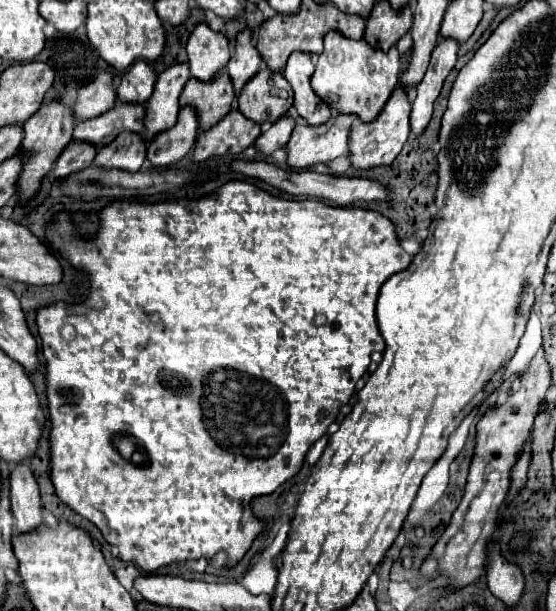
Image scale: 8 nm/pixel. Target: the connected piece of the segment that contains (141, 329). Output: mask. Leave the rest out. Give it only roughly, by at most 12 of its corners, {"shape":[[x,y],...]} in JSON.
{"shape":[[114,201],[36,317],[146,573],[266,527],[386,345],[376,211]]}

